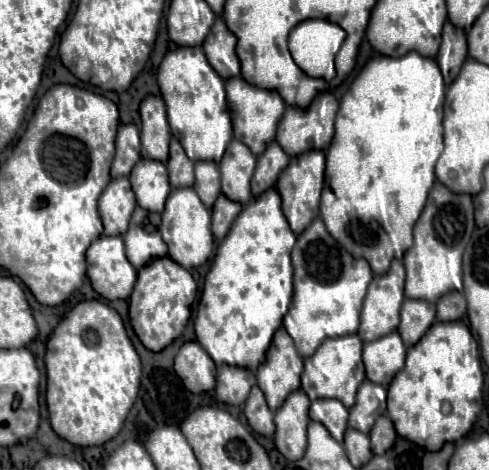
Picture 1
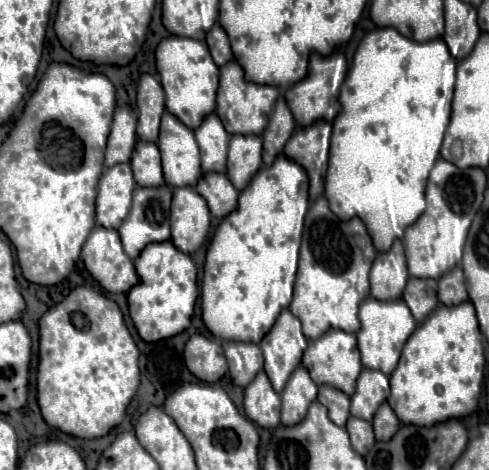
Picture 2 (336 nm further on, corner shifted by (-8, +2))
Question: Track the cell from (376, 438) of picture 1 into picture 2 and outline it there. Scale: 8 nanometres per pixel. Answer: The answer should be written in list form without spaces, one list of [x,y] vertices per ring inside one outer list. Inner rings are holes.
[[[388,402],[380,404],[380,408],[376,410],[376,416],[374,416],[374,434],[376,434],[376,440],[390,440],[396,432],[396,428],[400,426],[400,420],[396,418],[396,414],[392,412],[392,408],[388,406]]]

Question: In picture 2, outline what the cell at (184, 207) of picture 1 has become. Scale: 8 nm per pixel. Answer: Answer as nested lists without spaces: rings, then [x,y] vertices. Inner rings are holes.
[[[174,188],[172,198],[172,242],[182,252],[198,250],[210,228],[210,212],[204,198],[194,188]]]

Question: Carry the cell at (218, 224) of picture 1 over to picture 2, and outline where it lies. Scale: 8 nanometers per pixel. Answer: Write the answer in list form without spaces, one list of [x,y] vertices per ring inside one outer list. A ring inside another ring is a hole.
[[[206,172],[200,176],[194,190],[204,196],[210,214],[216,218],[224,218],[228,212],[232,212],[232,208],[236,208],[238,190],[232,186],[226,174]]]

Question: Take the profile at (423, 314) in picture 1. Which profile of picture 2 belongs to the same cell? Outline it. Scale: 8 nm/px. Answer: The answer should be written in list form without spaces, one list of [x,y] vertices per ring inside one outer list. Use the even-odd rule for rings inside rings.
[[[410,278],[408,284],[406,284],[406,288],[404,288],[402,298],[408,304],[410,312],[416,316],[416,320],[422,322],[424,316],[428,316],[428,312],[432,312],[438,306],[436,280]]]

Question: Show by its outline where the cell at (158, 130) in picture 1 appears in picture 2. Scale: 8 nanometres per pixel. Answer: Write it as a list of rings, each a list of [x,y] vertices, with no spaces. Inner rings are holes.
[[[150,74],[140,76],[136,106],[138,106],[136,136],[146,142],[156,142],[160,118],[164,114],[164,90],[154,76]]]

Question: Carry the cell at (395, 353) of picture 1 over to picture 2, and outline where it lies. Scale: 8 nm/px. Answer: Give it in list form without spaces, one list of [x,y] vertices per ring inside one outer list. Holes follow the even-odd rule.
[[[368,296],[360,302],[358,318],[360,318],[362,328],[358,330],[356,340],[358,340],[362,364],[366,368],[380,368],[380,372],[384,372],[386,376],[392,374],[408,336],[416,330],[416,320],[414,320],[410,308],[404,304],[402,298],[398,298],[398,300],[376,300],[374,296]]]

